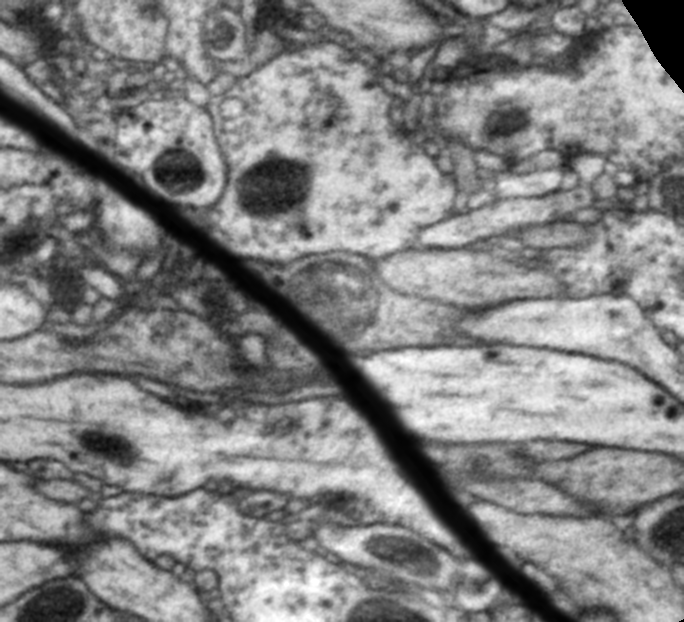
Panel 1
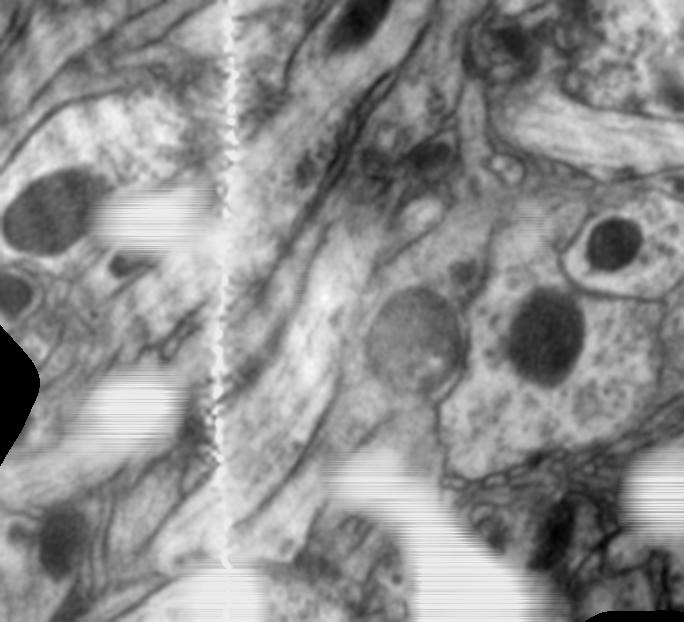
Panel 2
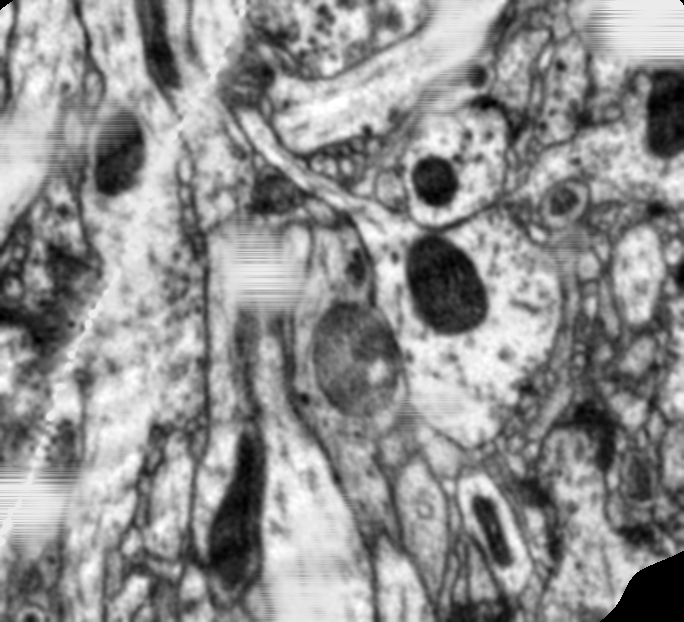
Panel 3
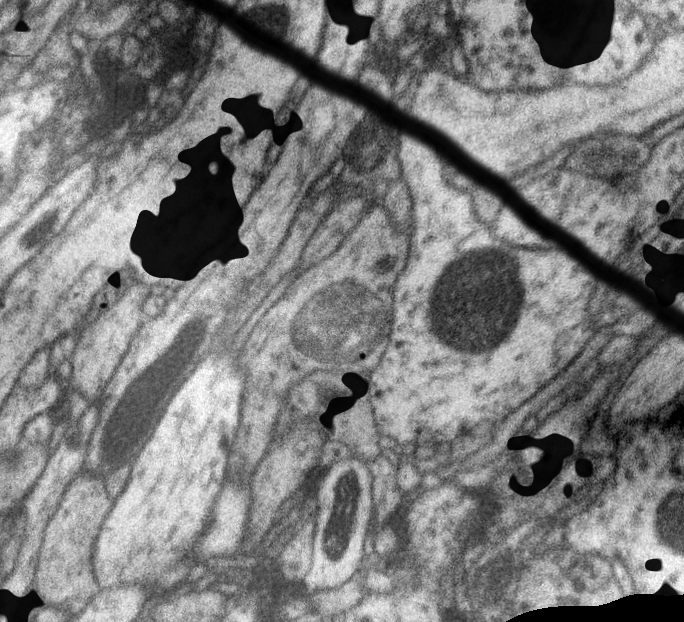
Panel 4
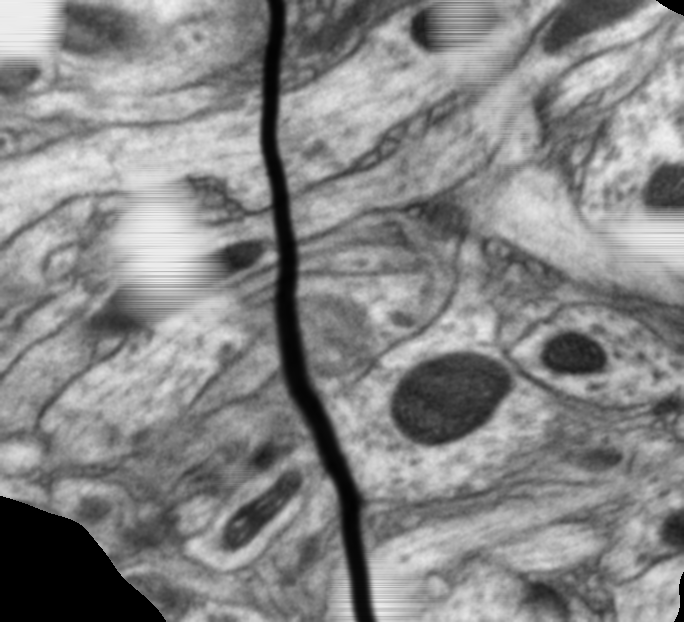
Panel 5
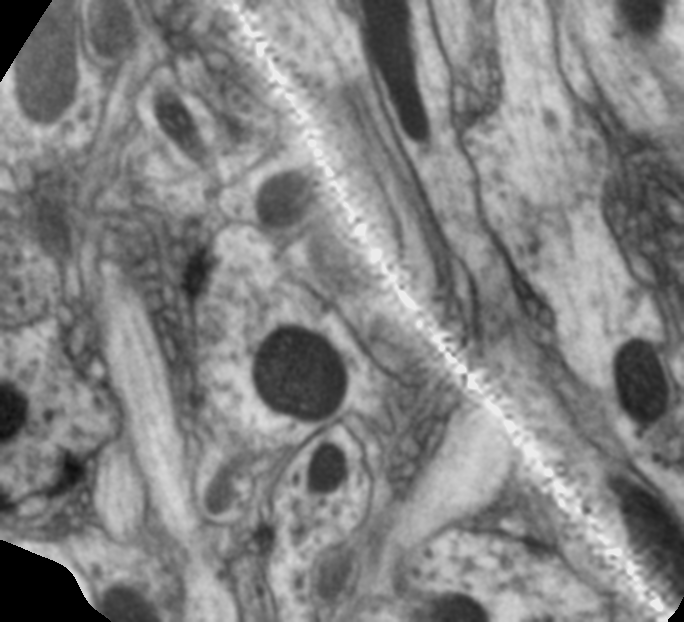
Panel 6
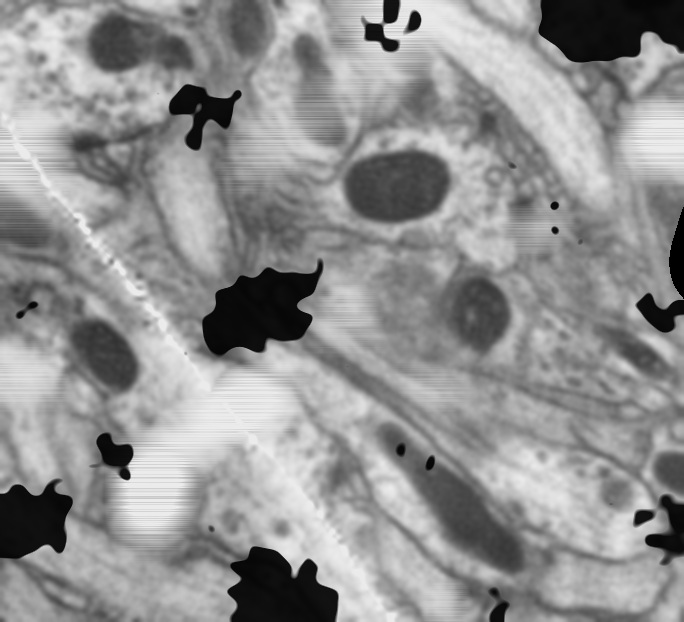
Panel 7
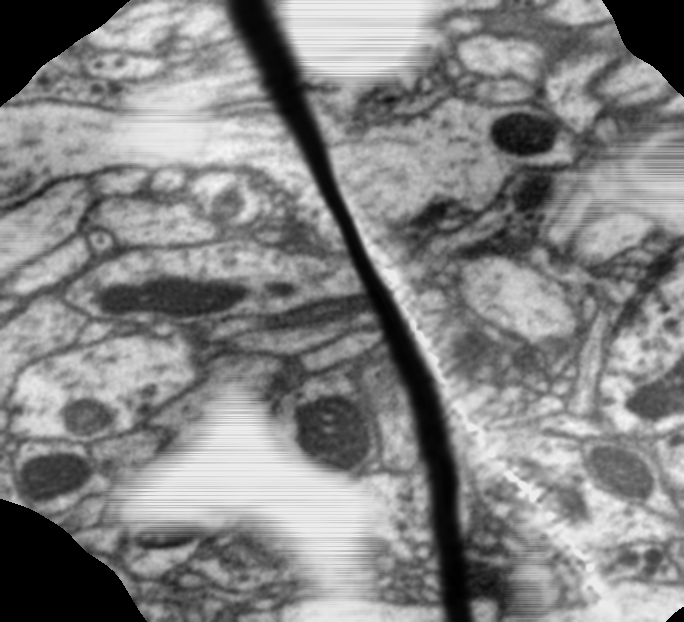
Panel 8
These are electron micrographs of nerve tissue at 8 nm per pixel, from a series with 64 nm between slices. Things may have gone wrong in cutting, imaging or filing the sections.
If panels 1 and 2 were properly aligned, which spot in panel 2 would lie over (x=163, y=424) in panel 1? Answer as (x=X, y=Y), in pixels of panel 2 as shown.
(x=359, y=71)

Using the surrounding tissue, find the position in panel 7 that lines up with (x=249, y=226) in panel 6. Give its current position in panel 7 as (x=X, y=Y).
(x=497, y=273)

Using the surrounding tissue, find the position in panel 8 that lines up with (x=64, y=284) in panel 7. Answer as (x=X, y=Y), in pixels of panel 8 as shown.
(x=596, y=151)

